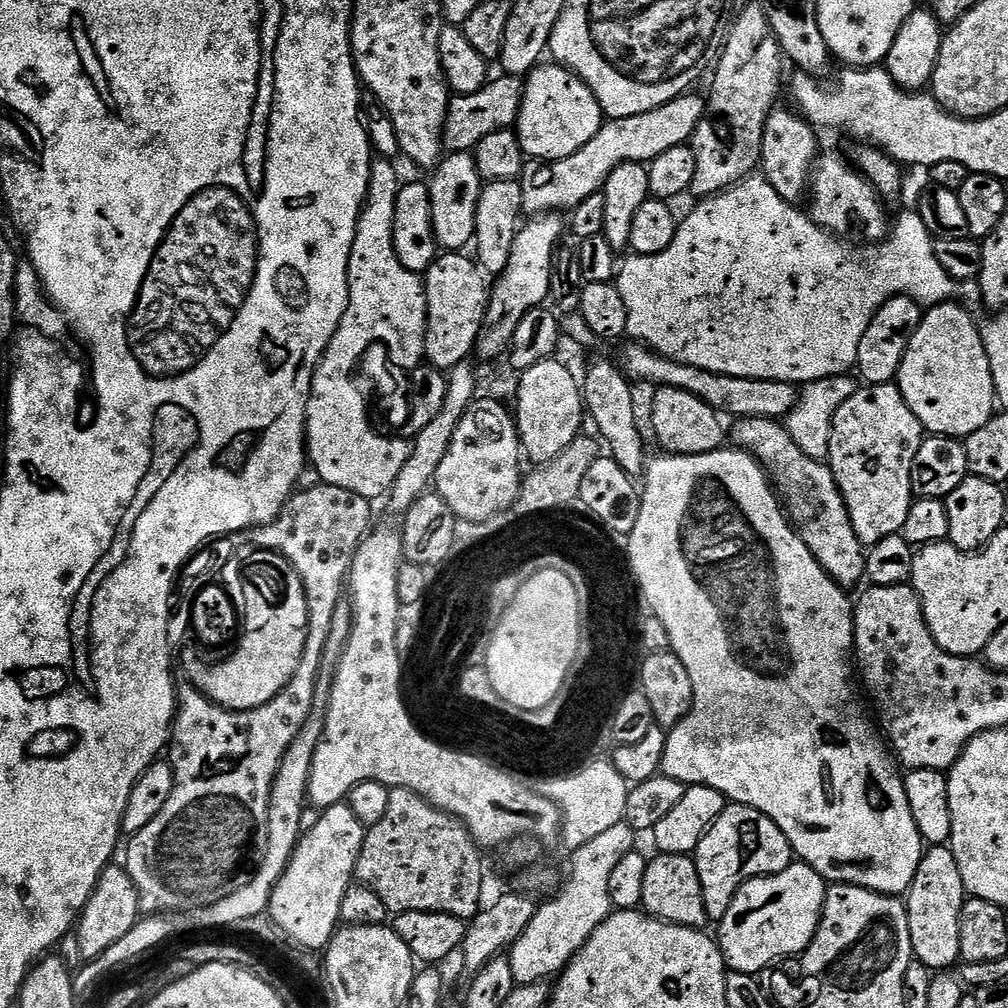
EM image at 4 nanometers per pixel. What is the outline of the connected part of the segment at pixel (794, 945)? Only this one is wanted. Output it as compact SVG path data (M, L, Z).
M794 862L778 874L747 880L734 894L730 910L718 921L718 943L725 965L731 971L756 976L783 956L799 957L818 930L828 890L824 877L803 862Z

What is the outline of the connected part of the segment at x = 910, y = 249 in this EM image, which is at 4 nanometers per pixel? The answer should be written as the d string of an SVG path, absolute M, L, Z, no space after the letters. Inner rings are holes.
M753 174L751 176L744 177L743 180L739 180L732 187L724 189L722 192L717 192L715 196L703 197L696 205L692 208L692 213L688 217L681 219L676 226L676 233L672 235L672 240L667 244L662 251L657 252L651 256L637 256L635 254L628 254L628 257L623 257L622 263L619 265L618 271L614 277L614 283L616 288L622 294L622 302L626 302L626 326L628 327L627 335L633 336L633 341L643 342L647 347L651 348L652 351L659 354L659 356L665 356L668 360L673 360L679 364L685 364L686 366L694 366L695 368L701 368L702 370L710 370L714 374L726 374L727 376L733 376L734 378L758 378L759 380L777 380L778 382L786 382L787 384L794 384L797 386L803 386L814 382L815 380L821 380L827 376L843 376L851 373L856 367L856 359L858 358L858 342L862 342L862 334L866 334L866 326L870 326L870 322L874 318L874 314L886 301L892 296L906 295L912 300L915 300L917 304L921 306L931 306L934 304L943 304L951 301L952 296L958 288L957 281L950 278L950 274L946 274L946 270L942 270L942 264L938 262L938 258L934 254L933 235L926 230L926 222L922 222L919 211L912 210L912 212L904 212L900 217L895 217L894 225L891 230L887 233L886 242L876 242L871 246L864 246L868 248L855 248L854 245L848 244L847 239L841 238L831 232L827 232L826 229L820 228L813 222L811 215L807 211L801 210L799 212L795 203L789 202L781 198L778 194L778 190L774 190L774 186L770 186L768 179L762 174Z

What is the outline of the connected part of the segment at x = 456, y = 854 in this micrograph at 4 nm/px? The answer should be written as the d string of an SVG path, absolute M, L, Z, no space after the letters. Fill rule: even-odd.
M394 788L390 791L390 806L382 822L367 829L360 857L356 859L355 879L373 891L385 903L389 913L445 912L467 922L480 911L479 895L486 871L480 855L480 845L455 816L436 808L408 788Z

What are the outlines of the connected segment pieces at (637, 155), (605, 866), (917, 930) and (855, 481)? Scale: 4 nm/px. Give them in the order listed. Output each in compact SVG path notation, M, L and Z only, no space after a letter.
M692 95L677 96L669 104L658 106L646 114L634 114L621 120L608 120L600 125L594 138L590 138L590 142L586 142L572 156L541 164L529 163L519 177L525 213L543 214L576 208L590 194L603 189L608 181L608 175L619 164L651 162L658 154L678 144L688 144L700 117L706 111L705 101Z
M625 822L608 827L601 835L596 835L590 842L571 853L572 869L568 872L568 881L560 888L560 893L553 900L541 903L536 909L530 926L512 943L507 953L510 970L514 970L517 985L538 984L551 978L559 977L564 967L572 961L590 934L606 922L614 909L610 902L610 877L618 862L626 858L636 847L638 833Z
M929 847L906 893L912 955L919 963L921 960L931 970L948 970L960 960L960 915L965 899L962 874L958 874L951 847Z
M895 383L857 387L856 393L842 402L838 414L834 414L826 463L834 474L836 485L840 487L850 522L854 526L854 534L861 544L871 546L882 542L882 538L903 533L906 514L914 499L910 486L910 466L925 435L924 427L920 425L918 418L914 418L910 406L906 406Z

